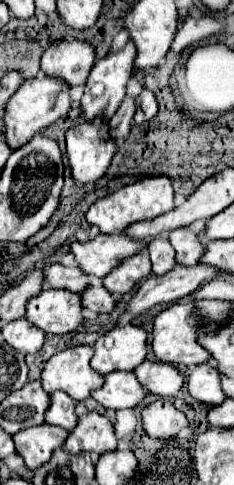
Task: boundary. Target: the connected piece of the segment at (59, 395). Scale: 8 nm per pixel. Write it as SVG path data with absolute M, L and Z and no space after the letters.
M54 391L50 397L52 397L52 405L50 405L48 413L46 413L48 415L46 417L46 423L64 427L68 431L72 427L76 427L76 421L78 421L78 417L74 413L76 401L72 397L68 397L64 391Z

